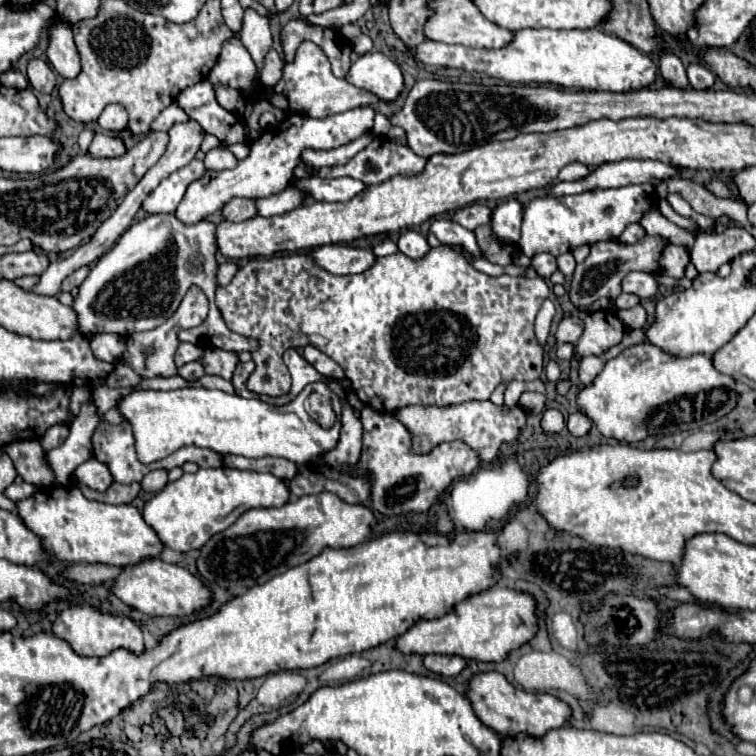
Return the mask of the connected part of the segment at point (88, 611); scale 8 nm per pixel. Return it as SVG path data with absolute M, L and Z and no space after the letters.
M74 605L64 609L54 625L52 625L52 633L64 641L68 641L68 645L72 647L72 651L80 657L106 657L108 653L116 651L116 649L128 649L136 655L144 653L144 637L142 631L138 627L136 621L126 619L126 617L114 617L114 615L106 615L100 613L96 607L88 607L88 605Z

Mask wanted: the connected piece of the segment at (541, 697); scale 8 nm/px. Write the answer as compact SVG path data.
M496 671L474 675L474 679L470 681L468 697L472 701L472 707L478 719L504 739L508 737L514 739L522 733L534 739L542 739L550 729L560 729L568 725L572 719L572 709L558 697L550 693L528 693L528 691L516 689L504 679L504 675Z

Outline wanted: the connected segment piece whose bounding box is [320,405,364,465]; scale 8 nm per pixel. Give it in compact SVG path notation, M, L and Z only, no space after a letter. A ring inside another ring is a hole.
M344 405L342 411L342 433L336 449L328 451L320 463L326 465L346 465L346 463L356 463L362 453L362 433L364 427L360 425L358 415L350 405Z

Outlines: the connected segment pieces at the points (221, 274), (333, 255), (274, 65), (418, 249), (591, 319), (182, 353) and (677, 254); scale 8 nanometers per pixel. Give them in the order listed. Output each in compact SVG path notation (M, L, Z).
M224 263L224 265L220 265L218 267L218 287L224 287L224 285L228 285L230 281L232 281L232 277L234 277L234 273L236 273L236 265L234 263Z
M324 245L312 251L310 255L322 269L334 275L364 273L376 263L376 255L372 251L350 245Z
M270 49L268 51L268 57L264 59L264 65L262 65L262 71L260 71L260 81L264 85L276 85L278 79L282 77L282 57L276 53L276 49Z
M406 231L398 239L398 249L410 259L420 259L424 257L424 253L428 253L430 245L426 243L426 237L422 237L418 231Z
M594 311L584 317L584 333L580 341L574 345L574 353L578 357L602 355L608 347L620 343L622 335L624 335L624 325L616 317L616 313Z
M180 343L178 351L176 351L176 357L174 357L176 367L186 365L188 361L196 361L200 355L202 355L202 349L200 349L200 347L196 347L196 345L192 345L192 343Z
M668 243L664 247L660 259L658 259L660 269L666 271L674 279L682 279L684 277L684 271L686 271L688 263L690 263L688 249L682 247L682 245L674 245L674 243Z

